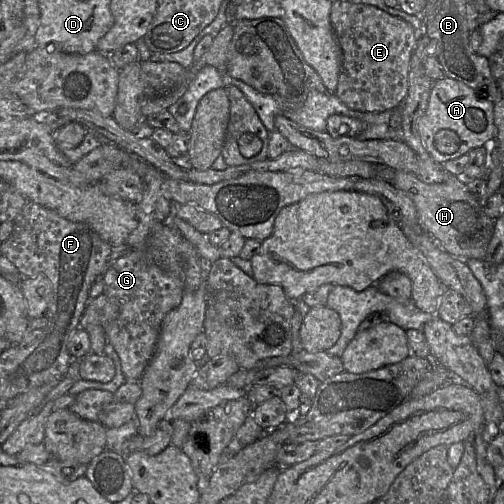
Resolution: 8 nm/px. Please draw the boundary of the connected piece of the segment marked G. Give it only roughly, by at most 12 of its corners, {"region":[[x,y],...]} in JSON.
{"region":[[146,249],[109,263],[105,329],[127,381],[139,381],[184,282]]}

